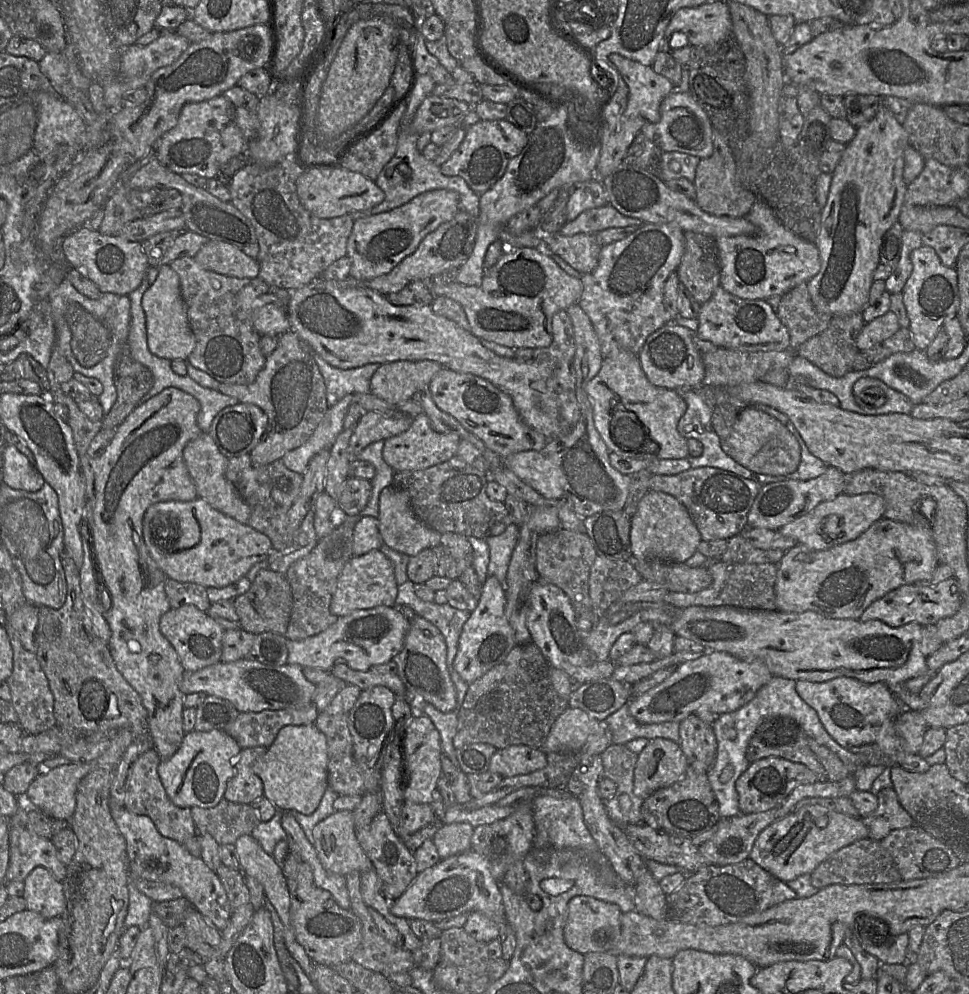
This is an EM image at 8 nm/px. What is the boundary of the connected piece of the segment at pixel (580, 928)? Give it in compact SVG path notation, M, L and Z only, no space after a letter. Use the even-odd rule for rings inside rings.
M576 896L568 903L568 916L564 926L564 941L569 948L583 955L590 952L613 953L621 932L620 907L590 896Z

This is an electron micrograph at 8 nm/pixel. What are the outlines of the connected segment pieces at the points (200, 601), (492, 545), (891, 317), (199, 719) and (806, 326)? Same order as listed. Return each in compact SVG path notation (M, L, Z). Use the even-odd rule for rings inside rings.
M167 579L165 593L171 608L193 605L199 610L206 612L212 604L207 596L207 588L196 583Z
M516 524L508 525L499 536L488 536L486 538L490 552L488 576L495 576L503 588L511 556L518 539L519 527Z
M889 310L886 314L865 323L857 337L856 345L859 351L871 349L894 335L900 327L897 316Z
M207 696L196 707L196 722L194 730L210 731L224 730L239 715L239 711L227 700L217 696Z
M807 282L799 284L781 297L777 316L789 332L789 349L794 351L805 341L823 332L832 319L832 316L815 309Z

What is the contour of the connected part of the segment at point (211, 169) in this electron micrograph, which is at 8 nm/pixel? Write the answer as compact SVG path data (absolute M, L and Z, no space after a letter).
M225 96L184 105L174 128L164 133L154 150L158 161L177 174L216 178L220 167L237 155L246 155L248 140L234 119L234 107Z

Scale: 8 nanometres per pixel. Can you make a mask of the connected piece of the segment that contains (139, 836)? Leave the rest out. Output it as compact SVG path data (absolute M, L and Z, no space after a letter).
M110 797L110 812L126 841L131 878L169 883L178 887L184 898L213 926L222 931L228 925L232 909L225 888L217 873L210 869L201 857L193 856L181 843L162 836L153 821L145 815L137 815L118 805Z

